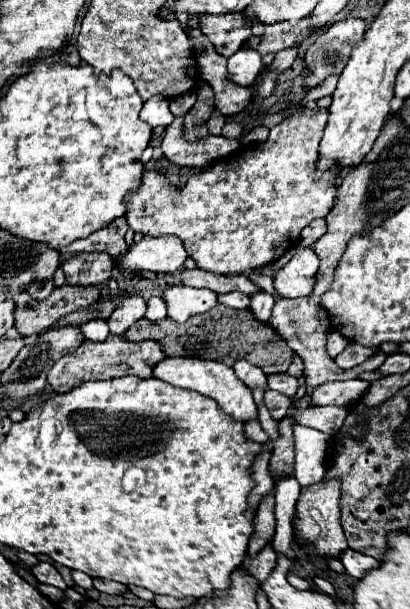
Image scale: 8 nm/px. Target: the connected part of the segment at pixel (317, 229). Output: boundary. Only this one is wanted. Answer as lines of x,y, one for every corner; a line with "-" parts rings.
313,219
301,233
301,247
311,247
321,235
325,235
325,219

